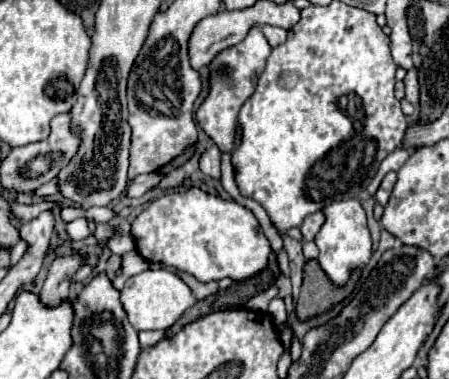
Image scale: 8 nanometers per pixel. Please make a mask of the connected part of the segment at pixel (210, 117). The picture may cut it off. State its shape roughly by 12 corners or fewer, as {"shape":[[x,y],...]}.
{"shape":[[255,26],[211,62],[197,122],[233,152],[271,46]]}

